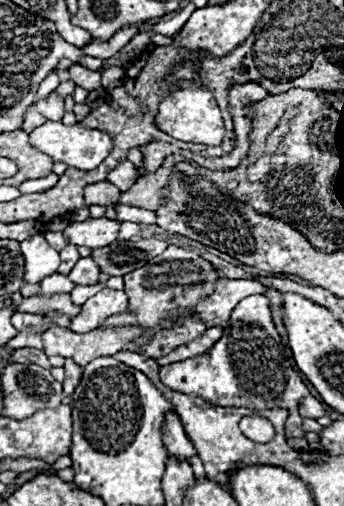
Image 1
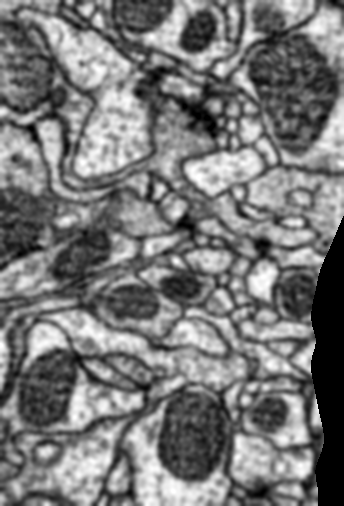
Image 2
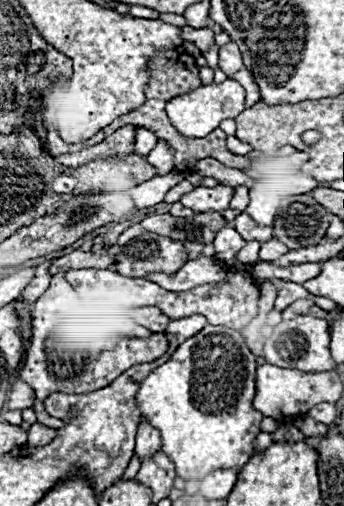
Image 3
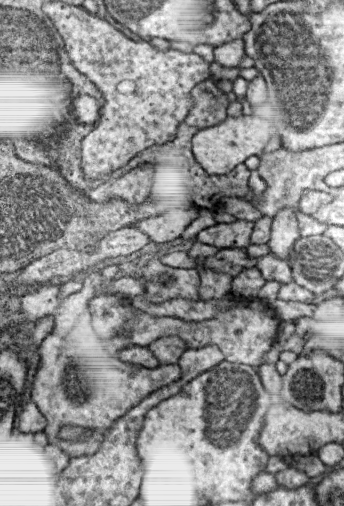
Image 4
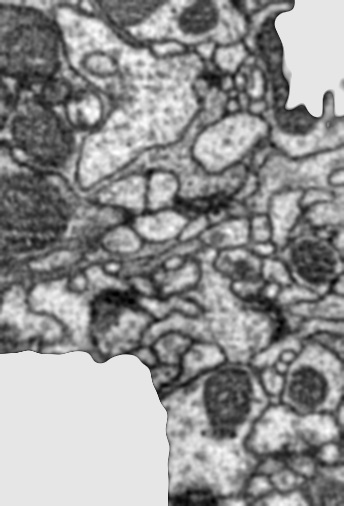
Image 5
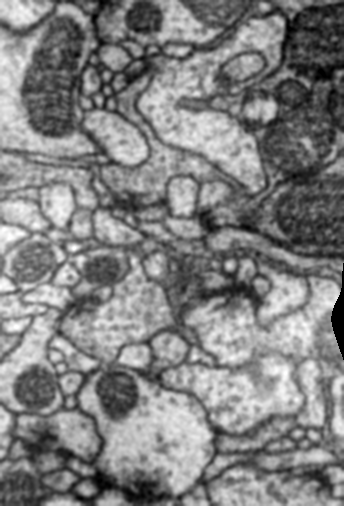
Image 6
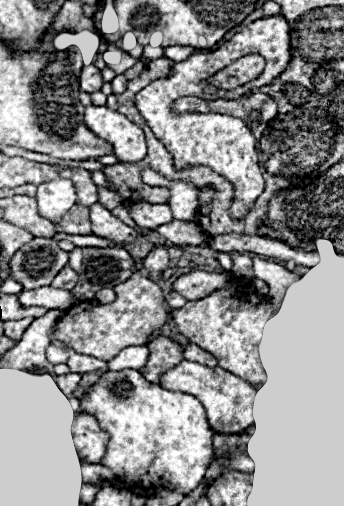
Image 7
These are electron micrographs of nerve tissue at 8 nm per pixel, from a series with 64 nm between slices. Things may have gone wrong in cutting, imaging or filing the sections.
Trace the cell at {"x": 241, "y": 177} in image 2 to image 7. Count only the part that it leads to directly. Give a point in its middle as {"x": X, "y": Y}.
{"x": 128, "y": 142}

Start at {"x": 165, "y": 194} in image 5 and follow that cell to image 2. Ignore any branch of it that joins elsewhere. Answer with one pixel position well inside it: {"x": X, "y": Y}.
{"x": 160, "y": 188}

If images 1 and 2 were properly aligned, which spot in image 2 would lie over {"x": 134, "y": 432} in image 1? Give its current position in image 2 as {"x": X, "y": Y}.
{"x": 168, "y": 461}

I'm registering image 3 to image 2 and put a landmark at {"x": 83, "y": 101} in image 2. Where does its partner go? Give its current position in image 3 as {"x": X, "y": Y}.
{"x": 63, "y": 60}

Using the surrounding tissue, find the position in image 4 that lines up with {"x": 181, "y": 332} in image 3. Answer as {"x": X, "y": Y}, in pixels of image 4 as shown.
{"x": 196, "y": 366}

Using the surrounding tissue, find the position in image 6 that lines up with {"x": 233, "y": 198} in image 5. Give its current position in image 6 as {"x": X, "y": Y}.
{"x": 110, "y": 198}

